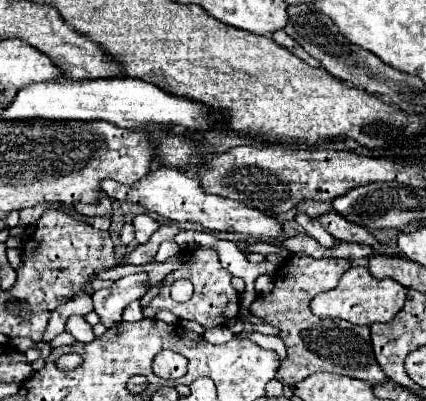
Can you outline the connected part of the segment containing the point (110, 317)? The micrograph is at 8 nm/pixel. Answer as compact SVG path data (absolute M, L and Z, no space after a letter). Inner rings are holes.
M132 273L128 277L122 277L114 281L110 287L94 291L94 311L100 315L102 323L106 327L112 327L122 321L122 311L132 303L140 301L150 287L148 273Z

